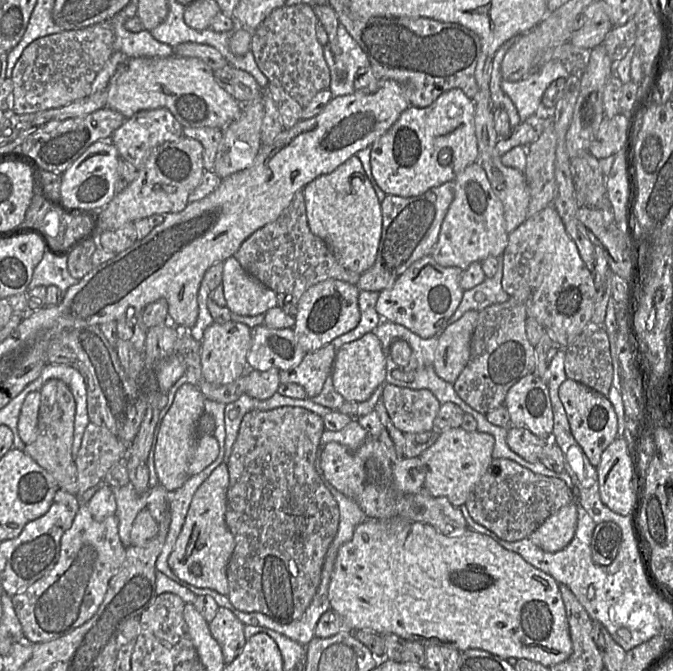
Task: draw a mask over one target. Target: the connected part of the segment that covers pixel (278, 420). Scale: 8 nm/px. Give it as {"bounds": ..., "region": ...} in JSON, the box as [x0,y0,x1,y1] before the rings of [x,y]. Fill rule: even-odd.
{"bounds":[225,407,340,624],"region":[[[280,407],[268,411],[251,411],[241,421],[231,455],[226,462],[229,472],[229,486],[225,522],[235,540],[235,548],[227,565],[229,598],[232,605],[242,612],[262,613],[279,624],[289,624],[298,620],[313,600],[321,582],[323,565],[327,553],[337,535],[340,511],[338,504],[319,470],[321,437],[325,431],[323,417],[301,407]]]}

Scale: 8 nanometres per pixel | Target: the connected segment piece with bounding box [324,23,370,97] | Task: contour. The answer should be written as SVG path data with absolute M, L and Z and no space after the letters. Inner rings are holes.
M341 23L337 35L337 45L342 50L340 55L334 57L330 45L324 46L324 58L330 70L329 90L333 97L355 92L354 80L357 71L370 67L367 55Z

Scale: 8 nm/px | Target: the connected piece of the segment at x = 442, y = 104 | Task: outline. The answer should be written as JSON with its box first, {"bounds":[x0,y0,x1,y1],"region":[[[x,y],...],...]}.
{"bounds":[371,88,479,197],"region":[[[459,88],[442,93],[431,105],[419,108],[410,105],[397,121],[371,145],[372,177],[386,195],[413,197],[438,187],[455,177],[468,165],[477,162],[479,148],[475,132],[475,104]]]}

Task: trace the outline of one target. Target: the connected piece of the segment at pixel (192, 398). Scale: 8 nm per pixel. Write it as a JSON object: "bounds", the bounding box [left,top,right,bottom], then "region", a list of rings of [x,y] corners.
{"bounds":[154,384,219,491],"region":[[[183,384],[176,392],[173,403],[161,423],[154,451],[154,467],[158,481],[166,491],[181,488],[192,476],[208,467],[219,454],[219,444],[212,435],[198,437],[196,424],[204,413],[204,396],[192,384]]]}

